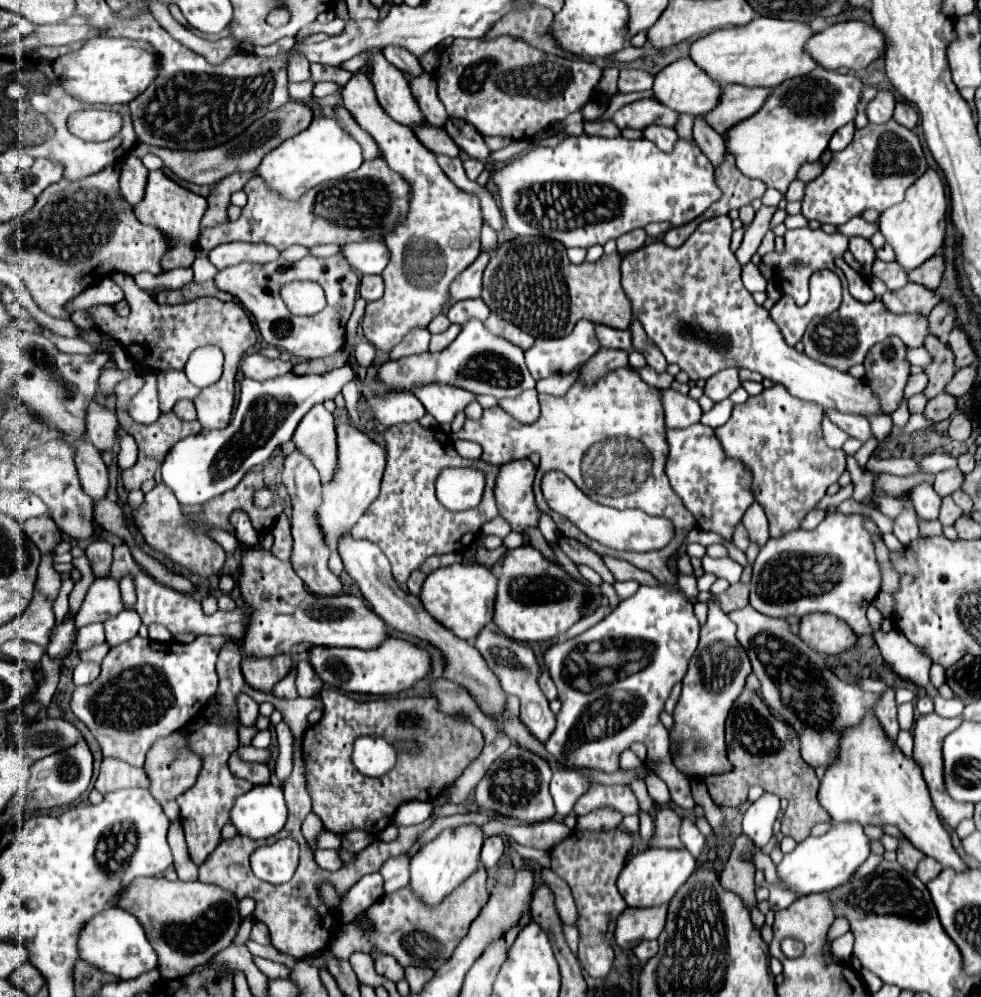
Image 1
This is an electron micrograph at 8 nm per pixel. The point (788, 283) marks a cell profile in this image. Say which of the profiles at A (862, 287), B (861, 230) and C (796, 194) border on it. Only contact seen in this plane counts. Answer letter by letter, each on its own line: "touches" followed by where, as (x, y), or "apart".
A: touches (835, 263)
B: touches (842, 234)
C: apart

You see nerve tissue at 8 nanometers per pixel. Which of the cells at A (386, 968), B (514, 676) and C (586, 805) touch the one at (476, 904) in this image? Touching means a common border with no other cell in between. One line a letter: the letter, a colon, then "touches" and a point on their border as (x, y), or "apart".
A: touches (396, 961)
B: apart
C: apart

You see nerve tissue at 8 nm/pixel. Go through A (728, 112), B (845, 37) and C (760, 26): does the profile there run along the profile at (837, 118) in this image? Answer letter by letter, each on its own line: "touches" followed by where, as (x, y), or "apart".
A: touches (753, 115)
B: touches (826, 68)
C: touches (795, 77)

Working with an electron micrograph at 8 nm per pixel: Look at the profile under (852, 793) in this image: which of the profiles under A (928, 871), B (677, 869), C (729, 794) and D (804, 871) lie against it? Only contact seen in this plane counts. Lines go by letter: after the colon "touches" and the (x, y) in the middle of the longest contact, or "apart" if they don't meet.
A: touches (935, 860)
B: apart
C: touches (819, 803)
D: touches (848, 823)

